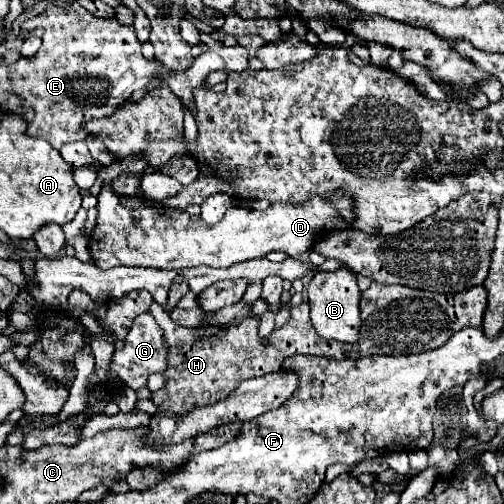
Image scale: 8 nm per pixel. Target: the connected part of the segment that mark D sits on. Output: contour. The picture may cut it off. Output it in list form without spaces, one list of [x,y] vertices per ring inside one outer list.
[[[104,186],[98,194],[98,218],[96,228],[88,236],[88,250],[98,268],[112,268],[112,266],[144,266],[144,268],[160,268],[160,270],[182,270],[192,266],[212,266],[212,268],[228,268],[236,262],[264,258],[268,252],[284,252],[292,258],[302,256],[304,252],[312,250],[312,246],[330,232],[346,230],[354,222],[354,198],[344,190],[328,192],[328,194],[310,194],[304,204],[284,204],[276,202],[270,204],[266,210],[250,210],[250,208],[228,208],[224,218],[210,226],[200,216],[190,216],[184,210],[152,206],[142,210],[128,210],[120,204],[118,196]]]

